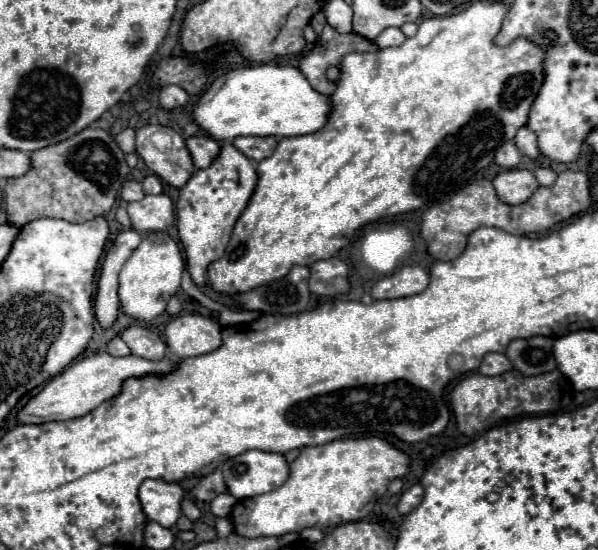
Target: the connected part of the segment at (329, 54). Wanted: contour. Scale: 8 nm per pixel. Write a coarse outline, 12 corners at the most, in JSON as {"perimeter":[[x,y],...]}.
{"perimeter":[[324,27],[320,41],[300,61],[314,91],[334,93],[326,69],[352,51],[378,51],[356,33]]}

